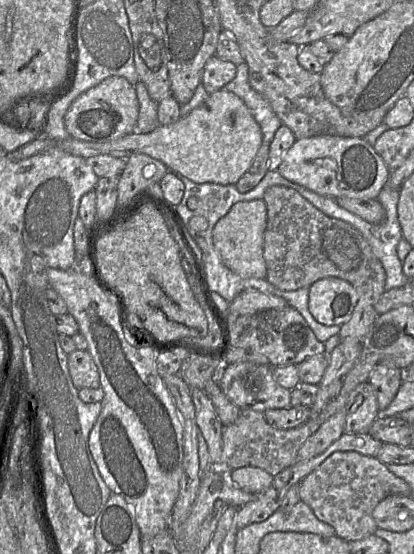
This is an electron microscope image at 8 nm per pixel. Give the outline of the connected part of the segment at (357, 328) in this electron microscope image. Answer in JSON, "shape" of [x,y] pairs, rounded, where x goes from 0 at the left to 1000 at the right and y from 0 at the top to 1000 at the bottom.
{"shape":[[[655,336],[640,345],[635,363],[645,375],[645,410],[635,435],[643,504],[664,518],[688,525],[746,518],[785,500],[816,500],[841,507],[860,522],[867,540],[848,576],[821,588],[819,606],[824,612],[857,608],[877,614],[913,569],[908,549],[930,525],[932,507],[925,478],[901,457],[891,439],[850,406],[785,388],[708,339]]]}

